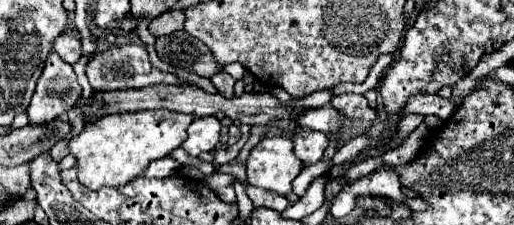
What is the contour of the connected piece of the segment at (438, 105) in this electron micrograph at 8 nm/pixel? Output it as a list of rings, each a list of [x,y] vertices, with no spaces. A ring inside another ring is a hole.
[[[413,95],[413,99],[409,99],[409,103],[405,105],[401,117],[409,113],[421,113],[421,115],[437,115],[439,119],[447,121],[449,115],[453,115],[453,111],[463,103],[463,99],[465,97],[443,99],[441,95]]]

